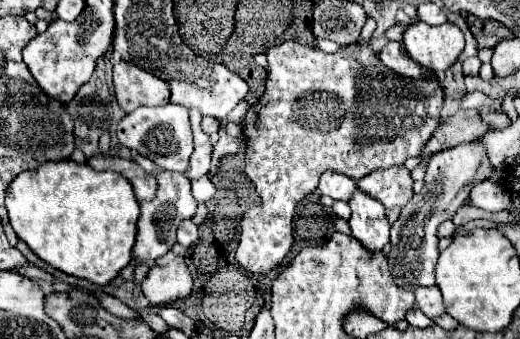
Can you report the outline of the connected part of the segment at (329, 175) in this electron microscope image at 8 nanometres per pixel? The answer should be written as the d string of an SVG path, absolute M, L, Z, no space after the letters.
M326 172L326 174L322 174L318 190L322 196L330 196L332 200L348 202L356 192L356 182L338 172Z

